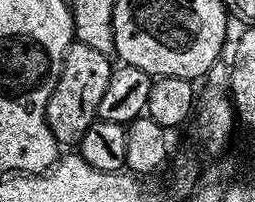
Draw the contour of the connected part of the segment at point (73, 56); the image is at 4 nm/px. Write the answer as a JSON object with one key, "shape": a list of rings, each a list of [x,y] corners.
{"shape":[[[73,42],[66,50],[66,56],[60,69],[60,81],[56,81],[56,89],[48,101],[46,120],[52,129],[52,137],[60,145],[77,145],[84,133],[98,119],[100,101],[103,100],[104,91],[109,87],[112,74],[111,58],[100,53],[93,43]]]}

